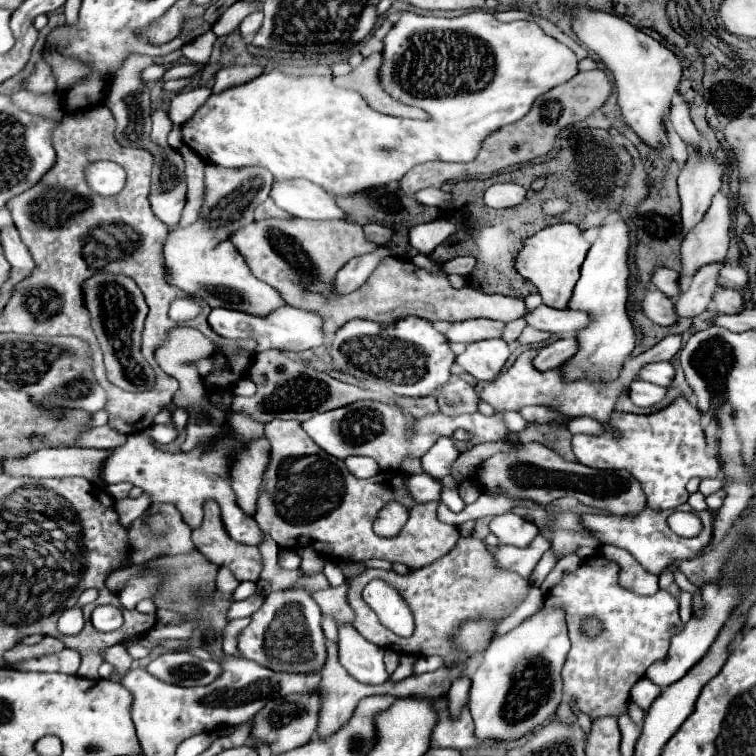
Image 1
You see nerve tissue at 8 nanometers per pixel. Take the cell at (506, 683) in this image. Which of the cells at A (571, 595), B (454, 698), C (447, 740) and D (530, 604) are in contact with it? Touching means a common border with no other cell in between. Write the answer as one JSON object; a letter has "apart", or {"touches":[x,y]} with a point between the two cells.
{"A":{"touches":[569,642]},"B":{"touches":[468,690]},"C":{"touches":[473,726]},"D":{"touches":[520,622]}}

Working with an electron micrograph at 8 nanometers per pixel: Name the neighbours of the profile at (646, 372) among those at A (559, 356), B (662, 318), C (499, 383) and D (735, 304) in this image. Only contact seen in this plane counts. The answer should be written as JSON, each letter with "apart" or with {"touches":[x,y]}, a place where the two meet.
{"A":"apart","B":"apart","C":{"touches":[649,363]},"D":"apart"}

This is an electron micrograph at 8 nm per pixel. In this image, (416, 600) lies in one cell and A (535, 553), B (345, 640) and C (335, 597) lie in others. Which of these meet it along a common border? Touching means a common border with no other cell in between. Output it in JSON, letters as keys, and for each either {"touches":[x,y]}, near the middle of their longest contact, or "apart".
{"A":{"touches":[517,574]},"B":{"touches":[366,639]},"C":{"touches":[348,602]}}

